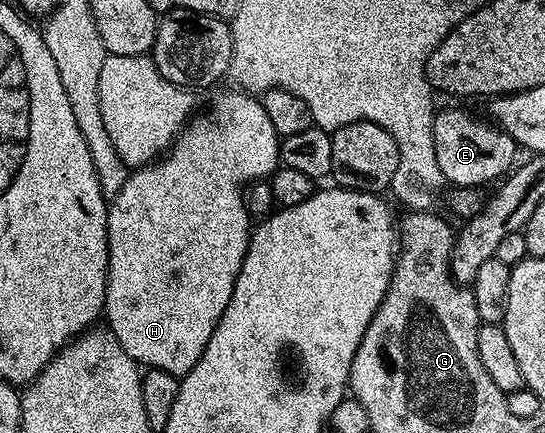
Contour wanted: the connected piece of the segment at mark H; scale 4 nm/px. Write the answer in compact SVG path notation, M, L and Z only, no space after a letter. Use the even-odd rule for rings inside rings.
M245 91L233 92L220 94L211 103L207 113L200 114L201 112L199 112L197 115L191 116L190 120L186 122L185 129L179 133L178 138L170 146L165 156L149 165L142 166L140 169L133 170L129 179L124 183L124 187L120 187L120 195L113 197L106 210L108 255L110 258L106 272L105 324L110 332L116 335L120 347L124 347L124 351L128 351L128 355L133 361L137 361L139 366L146 369L168 371L173 377L179 379L185 377L188 371L192 371L192 367L196 367L200 355L204 355L204 347L208 347L208 339L212 339L212 331L216 331L216 327L228 307L228 299L232 299L236 275L240 275L240 267L244 263L246 249L250 246L252 232L252 218L250 212L246 210L244 190L252 181L269 178L280 165L278 156L280 138L276 127L272 127L271 121L268 120L261 100Z

